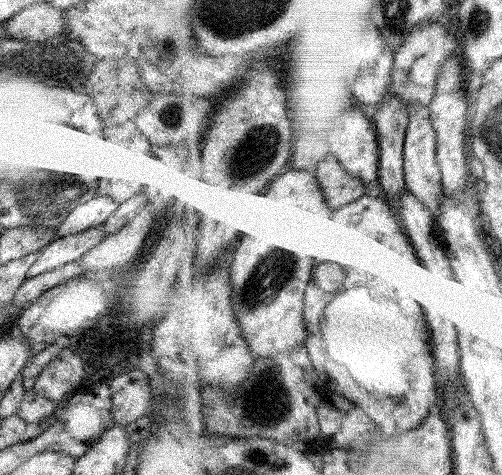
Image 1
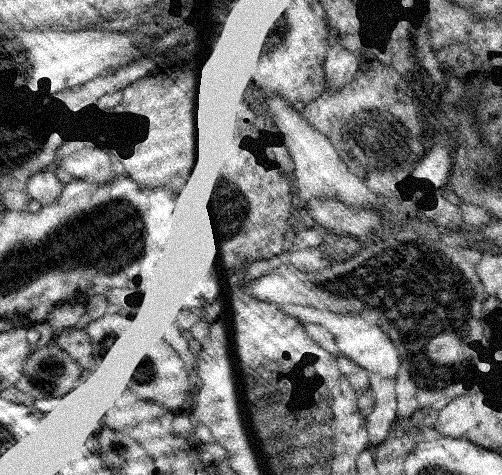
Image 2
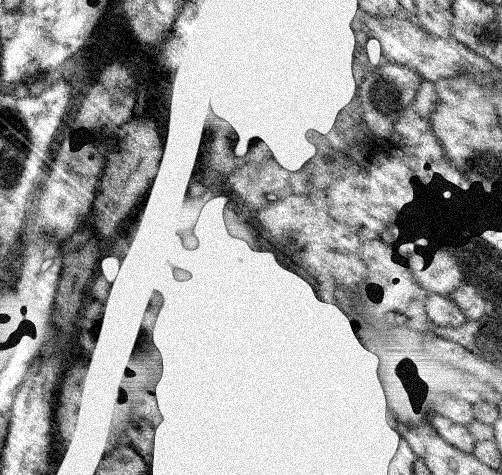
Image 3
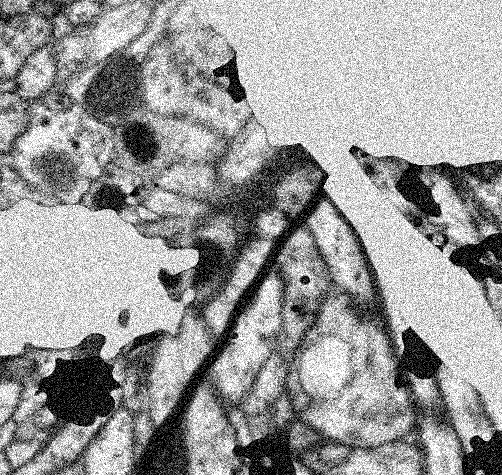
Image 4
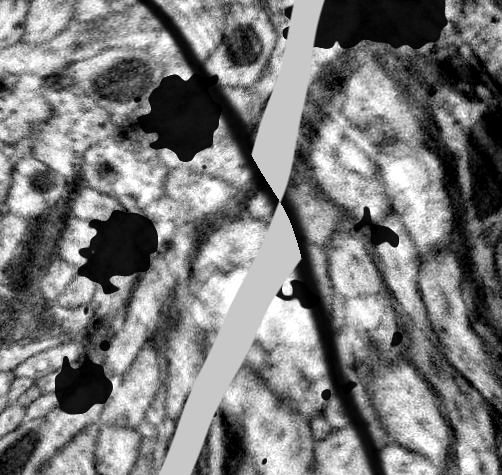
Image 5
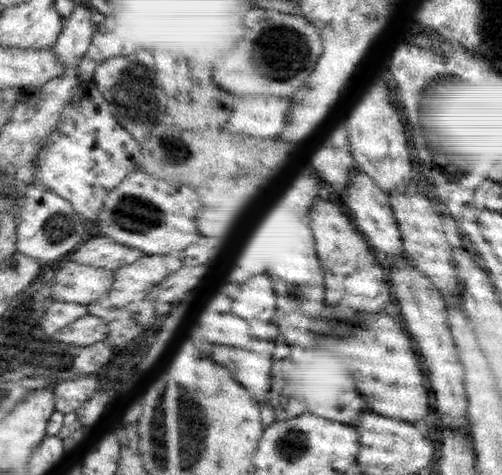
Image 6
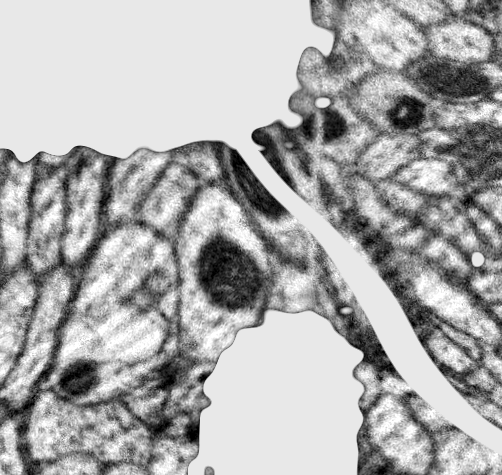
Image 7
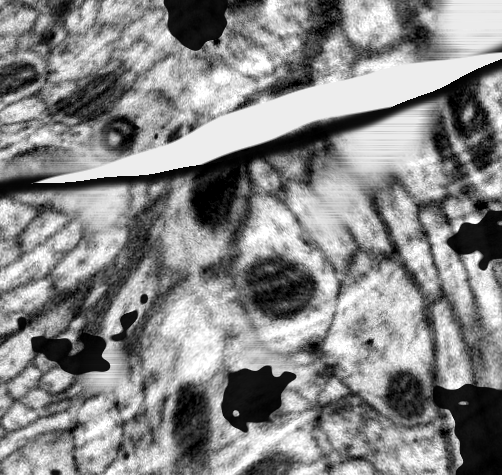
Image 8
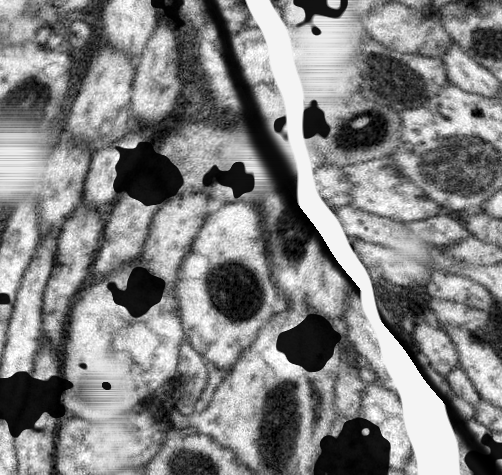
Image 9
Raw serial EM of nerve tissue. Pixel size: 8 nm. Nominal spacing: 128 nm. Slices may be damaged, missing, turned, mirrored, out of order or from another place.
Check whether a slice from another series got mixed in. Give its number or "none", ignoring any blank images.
2

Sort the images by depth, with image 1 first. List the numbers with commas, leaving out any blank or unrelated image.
1, 7, 8, 9, 4, 6, 5, 3

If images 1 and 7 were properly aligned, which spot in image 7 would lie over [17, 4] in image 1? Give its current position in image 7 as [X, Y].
[501, 29]

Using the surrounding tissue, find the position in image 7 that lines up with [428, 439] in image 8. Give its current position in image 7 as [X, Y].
[52, 410]

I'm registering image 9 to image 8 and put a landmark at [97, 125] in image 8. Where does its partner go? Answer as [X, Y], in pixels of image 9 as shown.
[401, 113]

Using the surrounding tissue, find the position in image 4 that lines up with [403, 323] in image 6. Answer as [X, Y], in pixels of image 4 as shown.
[387, 352]

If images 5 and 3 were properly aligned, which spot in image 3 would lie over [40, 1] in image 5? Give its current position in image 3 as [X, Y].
[445, 2]

